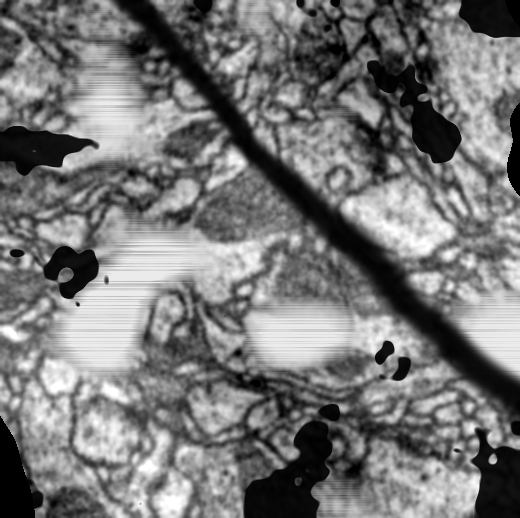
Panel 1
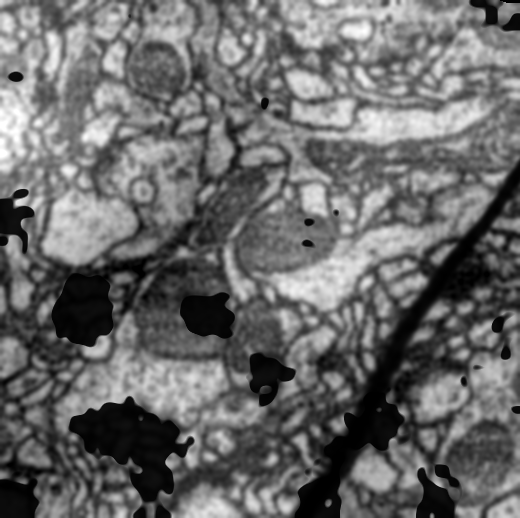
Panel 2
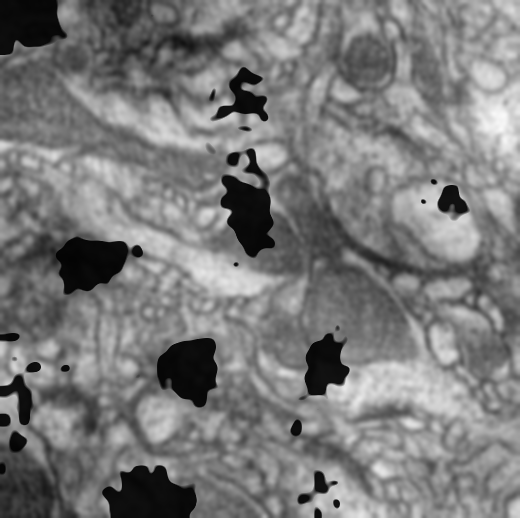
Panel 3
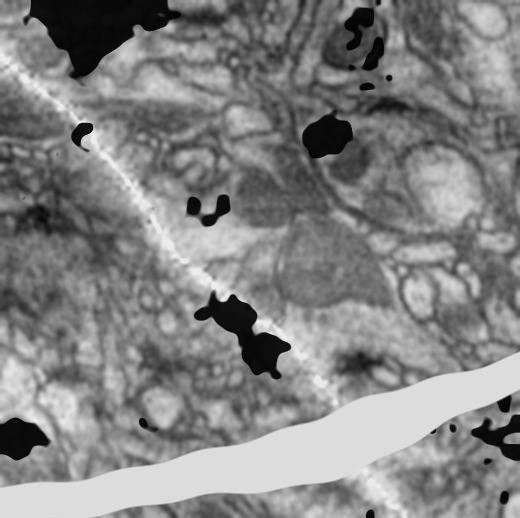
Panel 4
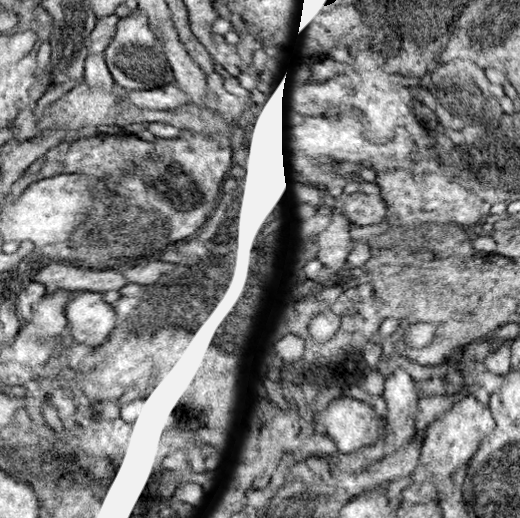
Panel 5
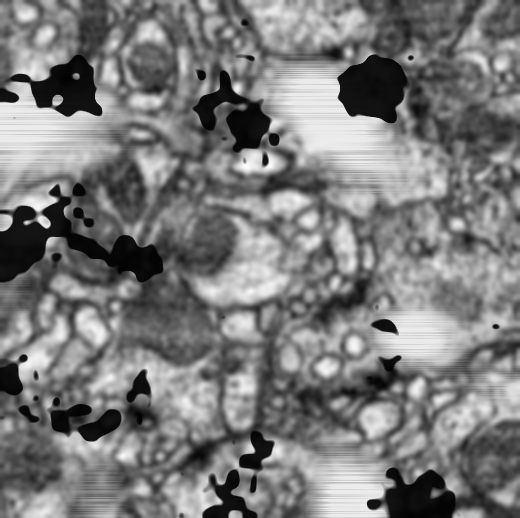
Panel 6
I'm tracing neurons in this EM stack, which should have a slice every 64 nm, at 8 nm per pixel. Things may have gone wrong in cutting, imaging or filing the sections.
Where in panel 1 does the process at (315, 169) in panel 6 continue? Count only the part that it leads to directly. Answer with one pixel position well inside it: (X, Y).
(7, 182)

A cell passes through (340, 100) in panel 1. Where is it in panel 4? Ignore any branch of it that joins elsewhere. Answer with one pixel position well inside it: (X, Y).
(436, 98)

